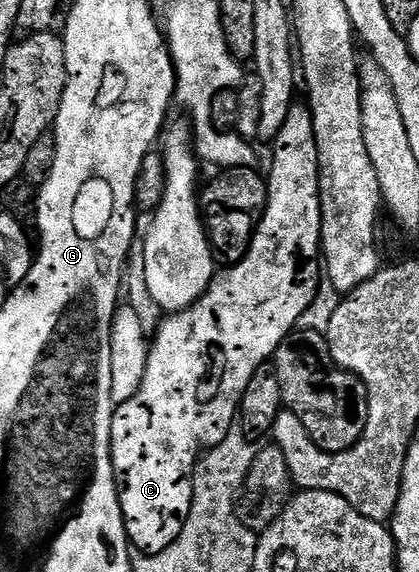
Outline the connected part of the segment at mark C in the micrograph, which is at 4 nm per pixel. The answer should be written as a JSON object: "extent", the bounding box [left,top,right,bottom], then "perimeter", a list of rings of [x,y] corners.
{"extent":[109,102,321,551],"perimeter":[[[294,102],[293,108],[287,113],[287,121],[283,121],[283,129],[276,139],[272,140],[273,164],[267,170],[267,186],[269,188],[269,200],[265,202],[265,211],[261,215],[261,221],[257,225],[257,231],[253,234],[248,251],[240,256],[241,264],[238,267],[229,267],[226,271],[218,270],[209,288],[202,293],[186,311],[169,313],[157,326],[149,345],[147,357],[147,373],[143,373],[143,385],[139,387],[139,393],[126,403],[116,404],[113,420],[111,421],[111,445],[109,455],[113,459],[113,478],[117,480],[117,496],[121,502],[121,512],[125,518],[125,532],[129,539],[137,539],[141,547],[149,547],[149,551],[157,551],[157,547],[165,547],[177,530],[181,528],[181,519],[185,519],[185,511],[189,511],[189,466],[195,465],[198,459],[212,447],[217,447],[225,440],[227,433],[235,425],[239,415],[241,398],[247,389],[247,381],[255,377],[255,369],[259,369],[264,363],[270,362],[276,355],[279,345],[301,322],[301,315],[311,305],[311,301],[317,295],[319,267],[313,264],[313,258],[321,255],[321,190],[319,189],[319,157],[317,156],[317,142],[315,141],[315,129],[313,128],[313,114],[304,102]]]}

